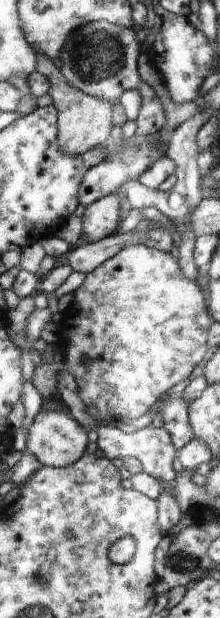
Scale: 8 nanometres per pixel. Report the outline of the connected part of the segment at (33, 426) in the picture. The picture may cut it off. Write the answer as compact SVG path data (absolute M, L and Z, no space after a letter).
M42 407L27 428L27 441L23 452L33 455L45 467L68 467L85 455L89 444L88 431L73 417L59 409L48 410Z

